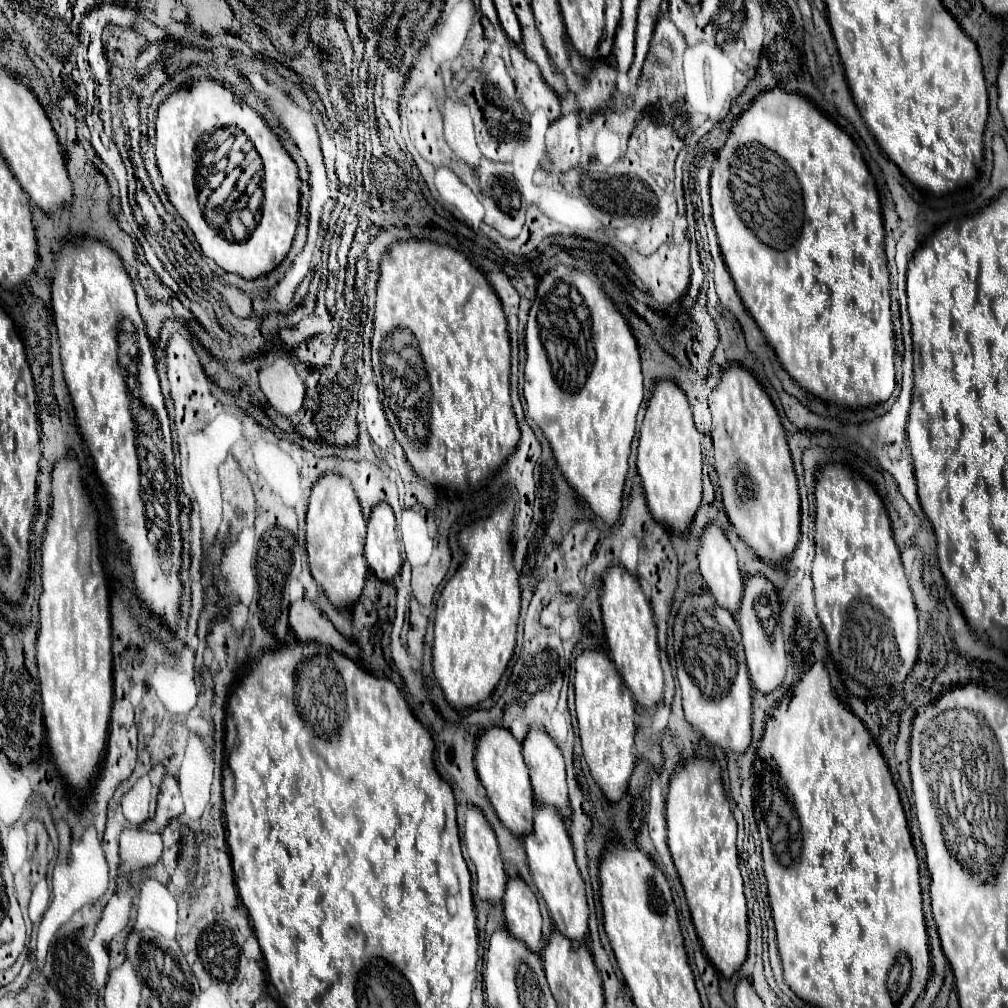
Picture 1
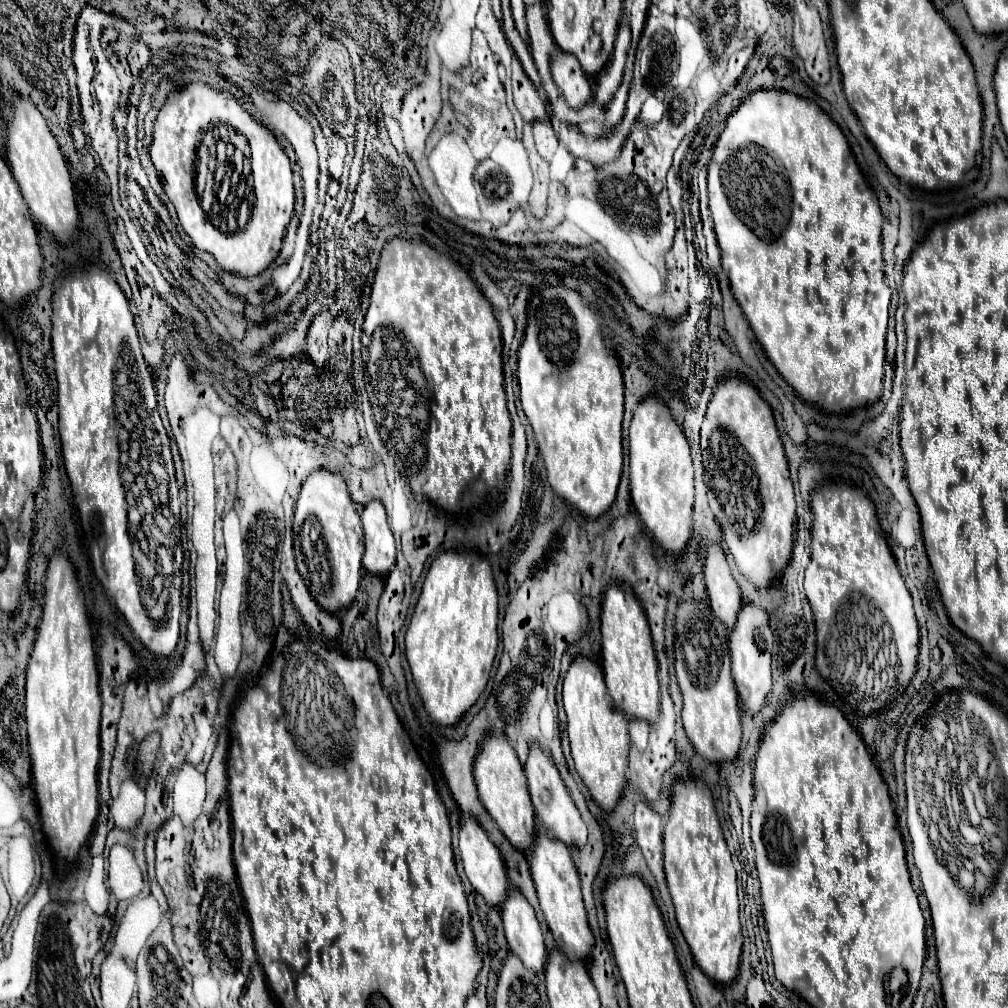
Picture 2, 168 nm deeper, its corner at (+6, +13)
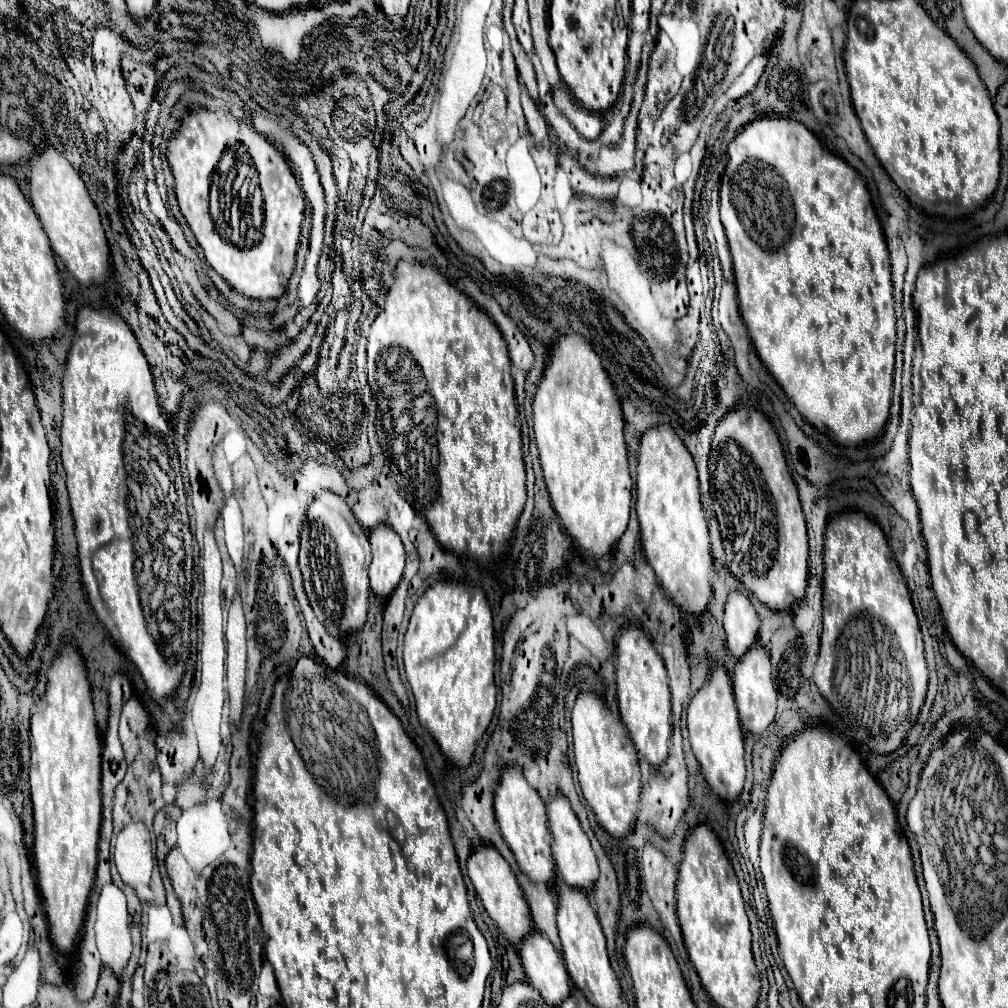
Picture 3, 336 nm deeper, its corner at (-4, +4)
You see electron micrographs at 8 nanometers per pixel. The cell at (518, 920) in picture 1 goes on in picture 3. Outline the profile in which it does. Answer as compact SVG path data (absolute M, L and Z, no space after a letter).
M532 929L518 945L520 961L528 983L532 983L550 1005L560 1005L562 997L570 993L570 977L564 967L558 949L544 937L544 933Z

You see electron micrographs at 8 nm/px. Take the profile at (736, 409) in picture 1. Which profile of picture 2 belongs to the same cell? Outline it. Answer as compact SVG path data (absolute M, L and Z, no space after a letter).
M726 378L716 386L700 428L700 448L708 502L728 550L738 570L758 590L764 590L790 562L796 500L772 410L752 384Z

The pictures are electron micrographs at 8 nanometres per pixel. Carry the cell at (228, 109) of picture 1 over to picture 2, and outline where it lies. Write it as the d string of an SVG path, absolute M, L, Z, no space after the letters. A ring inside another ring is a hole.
M190 84L184 90L172 92L162 110L158 112L150 156L162 178L164 190L176 208L180 226L190 236L196 248L212 254L222 270L236 276L256 276L268 268L268 264L280 252L286 226L294 212L294 186L292 186L290 162L270 130L254 122L252 116L230 94L212 90L210 86L204 84ZM216 124L230 124L232 128L242 132L248 138L252 152L250 154L252 176L254 176L252 190L256 202L252 206L252 218L248 220L246 228L236 234L224 234L208 222L194 186L200 134Z

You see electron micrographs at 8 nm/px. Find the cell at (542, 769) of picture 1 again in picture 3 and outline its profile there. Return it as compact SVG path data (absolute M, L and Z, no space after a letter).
M562 791L554 793L554 797L546 801L546 819L548 819L548 829L550 829L550 835L552 835L552 855L554 855L556 871L560 875L560 879L566 885L572 885L572 887L578 887L578 889L588 889L598 877L596 853L594 853L590 839L584 833L576 813L572 811L568 797Z

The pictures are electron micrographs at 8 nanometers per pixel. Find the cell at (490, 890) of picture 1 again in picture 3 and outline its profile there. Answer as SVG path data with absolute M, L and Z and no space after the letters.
M492 845L476 847L468 859L468 875L476 887L478 897L482 899L486 913L512 945L516 945L526 933L532 931L532 919L528 913L528 903L524 901L524 893L520 893L520 885L516 885L516 877L510 865L504 861L504 857L500 857L500 853L496 853L496 847Z

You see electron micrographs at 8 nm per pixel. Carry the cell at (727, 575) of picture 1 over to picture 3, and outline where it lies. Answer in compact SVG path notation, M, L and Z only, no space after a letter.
M730 591L724 607L724 631L728 649L734 657L742 657L758 639L758 613L742 591Z

